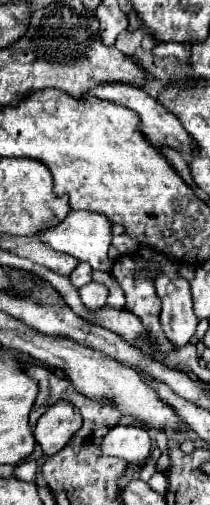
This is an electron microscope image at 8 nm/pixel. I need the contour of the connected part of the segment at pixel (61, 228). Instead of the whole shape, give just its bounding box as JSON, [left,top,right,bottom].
[36,211,112,271]

